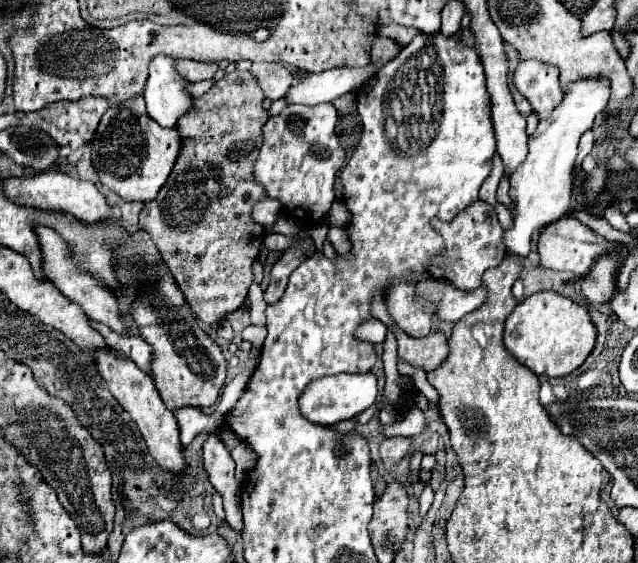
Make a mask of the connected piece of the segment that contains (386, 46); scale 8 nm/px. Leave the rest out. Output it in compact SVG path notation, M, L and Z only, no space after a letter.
M376 35L374 43L372 43L372 57L378 59L378 63L392 61L394 55L398 55L398 51L400 51L400 45L396 45L390 39L384 39L384 37L378 37Z

